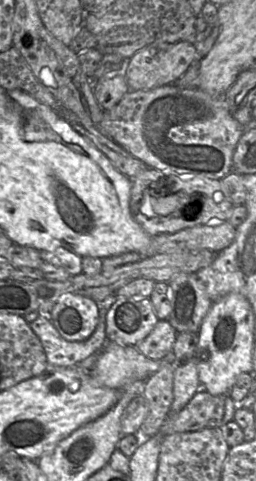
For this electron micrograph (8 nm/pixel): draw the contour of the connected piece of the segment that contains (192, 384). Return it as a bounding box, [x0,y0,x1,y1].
[171,358,200,413]

